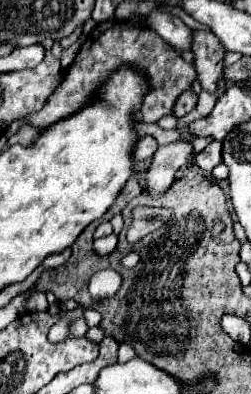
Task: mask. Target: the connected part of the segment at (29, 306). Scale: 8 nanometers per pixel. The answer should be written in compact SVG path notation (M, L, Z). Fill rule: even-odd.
M34 293L26 301L26 312L44 312L48 309L45 293Z

